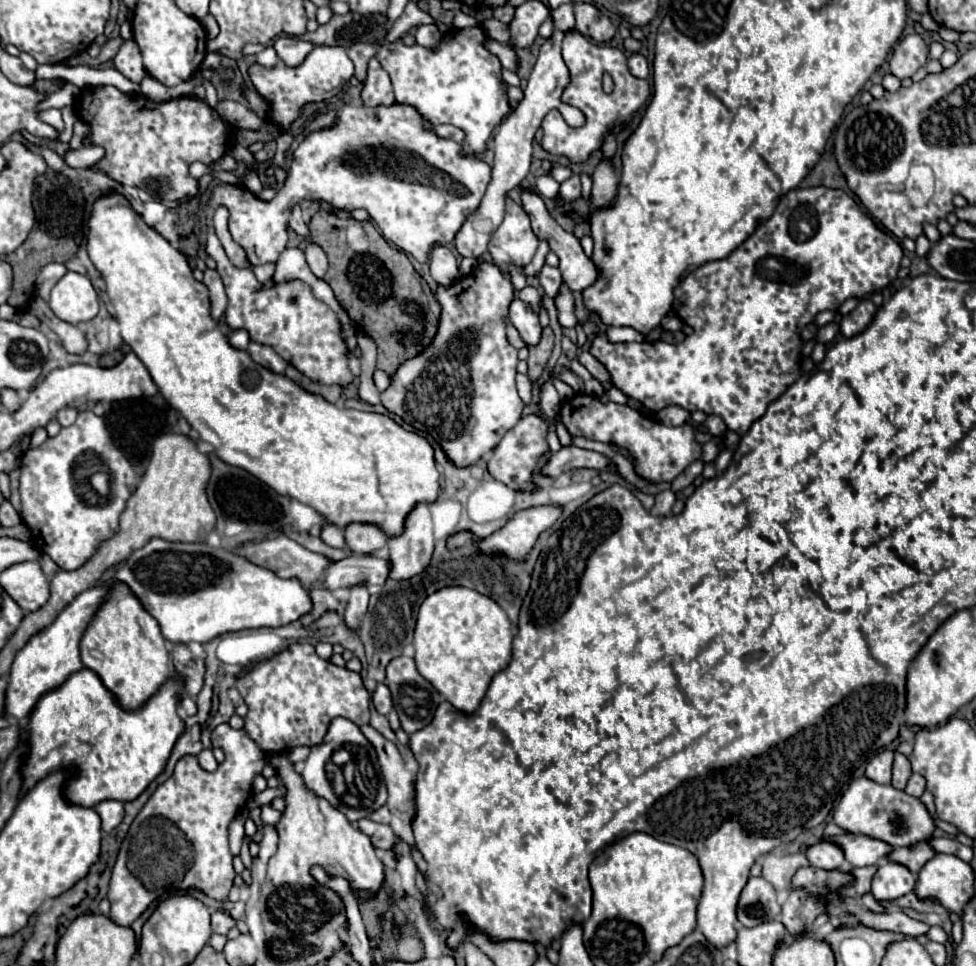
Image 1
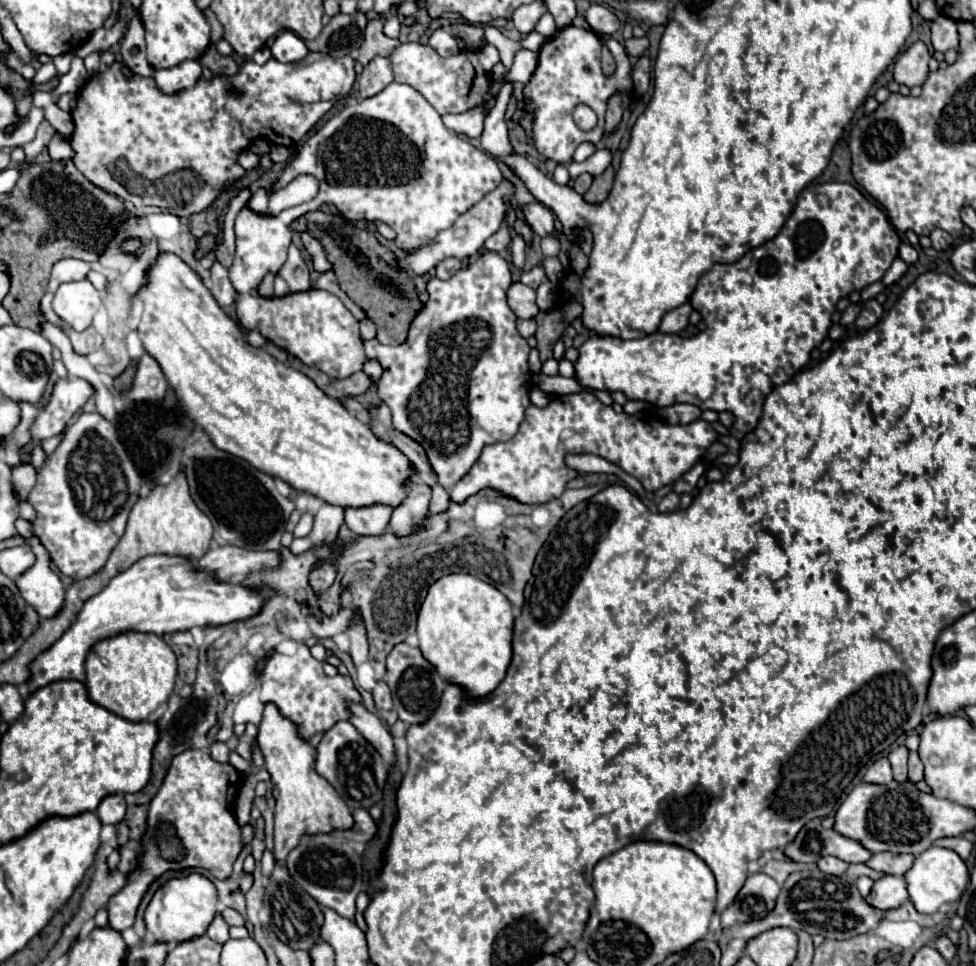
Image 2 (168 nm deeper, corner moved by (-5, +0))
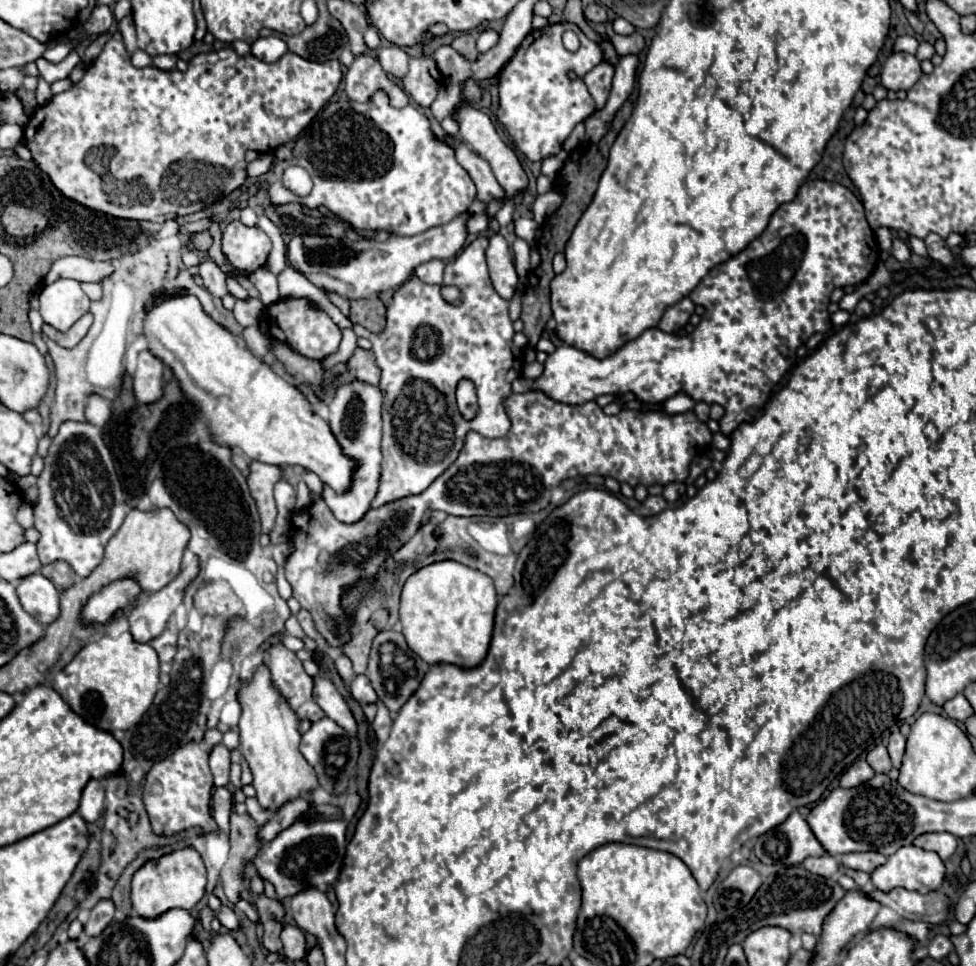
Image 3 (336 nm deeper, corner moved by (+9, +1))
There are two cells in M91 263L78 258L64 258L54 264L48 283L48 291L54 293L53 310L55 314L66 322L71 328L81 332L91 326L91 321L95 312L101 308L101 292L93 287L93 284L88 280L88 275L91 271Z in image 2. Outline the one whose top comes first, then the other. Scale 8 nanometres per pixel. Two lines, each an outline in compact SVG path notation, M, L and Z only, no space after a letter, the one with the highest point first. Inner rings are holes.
M64 258L54 264L48 283L48 291L57 292L59 286L65 282L88 279L91 263L78 258Z
M86 279L65 282L53 297L55 314L71 328L81 332L91 326L95 312L101 308L101 292Z

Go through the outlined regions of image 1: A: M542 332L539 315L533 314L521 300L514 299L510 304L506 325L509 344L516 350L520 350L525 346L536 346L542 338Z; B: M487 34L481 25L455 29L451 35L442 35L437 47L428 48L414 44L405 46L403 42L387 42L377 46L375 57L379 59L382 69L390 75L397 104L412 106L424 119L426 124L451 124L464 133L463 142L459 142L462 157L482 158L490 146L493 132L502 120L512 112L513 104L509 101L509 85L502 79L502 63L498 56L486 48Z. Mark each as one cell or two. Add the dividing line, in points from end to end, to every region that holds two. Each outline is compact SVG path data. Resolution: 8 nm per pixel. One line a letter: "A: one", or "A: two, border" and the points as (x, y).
A: two, border (508, 322), (512, 324), (526, 345)
B: one

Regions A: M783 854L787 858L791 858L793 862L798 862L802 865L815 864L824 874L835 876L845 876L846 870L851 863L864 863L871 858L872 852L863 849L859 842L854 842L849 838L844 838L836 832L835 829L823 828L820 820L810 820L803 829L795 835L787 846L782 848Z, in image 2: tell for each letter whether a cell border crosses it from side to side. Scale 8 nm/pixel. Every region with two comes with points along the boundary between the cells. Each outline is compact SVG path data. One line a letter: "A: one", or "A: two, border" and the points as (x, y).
A: two, border (814, 863), (823, 855), (834, 855), (850, 864)

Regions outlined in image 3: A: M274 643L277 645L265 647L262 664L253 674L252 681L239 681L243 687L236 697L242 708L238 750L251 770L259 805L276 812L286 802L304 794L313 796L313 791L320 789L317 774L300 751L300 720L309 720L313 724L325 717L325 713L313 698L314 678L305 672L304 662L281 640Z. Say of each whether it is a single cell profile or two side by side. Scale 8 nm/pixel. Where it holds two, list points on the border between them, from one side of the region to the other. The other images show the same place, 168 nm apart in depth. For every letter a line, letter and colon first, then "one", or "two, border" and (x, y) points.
A: two, border (262, 664), (269, 671), (270, 684), (284, 698), (299, 720)

